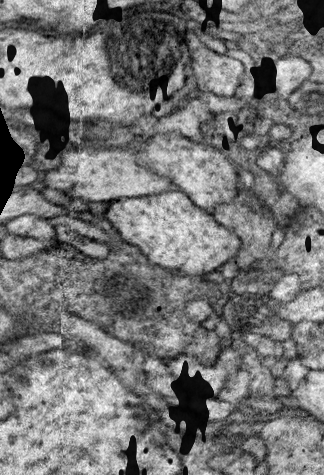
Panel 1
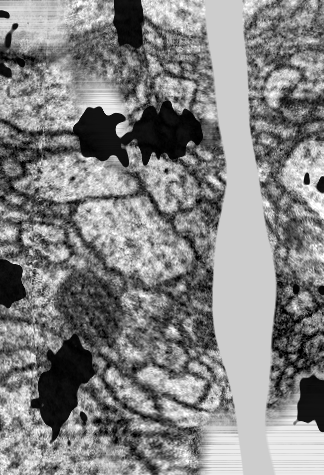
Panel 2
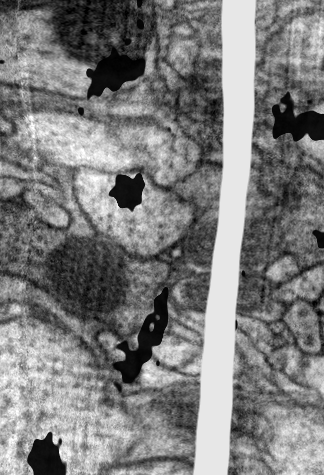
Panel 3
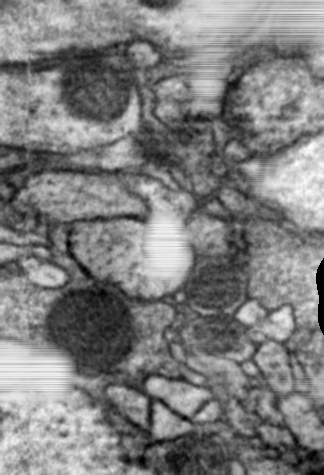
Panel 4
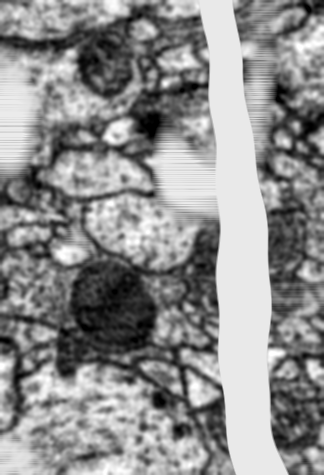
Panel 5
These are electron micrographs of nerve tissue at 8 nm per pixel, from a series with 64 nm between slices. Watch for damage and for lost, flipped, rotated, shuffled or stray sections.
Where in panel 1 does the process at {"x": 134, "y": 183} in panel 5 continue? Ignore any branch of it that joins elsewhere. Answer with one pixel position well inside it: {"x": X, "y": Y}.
{"x": 100, "y": 177}

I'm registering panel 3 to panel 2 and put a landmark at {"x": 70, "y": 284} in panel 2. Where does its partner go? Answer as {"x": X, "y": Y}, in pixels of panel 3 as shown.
{"x": 68, "y": 250}

